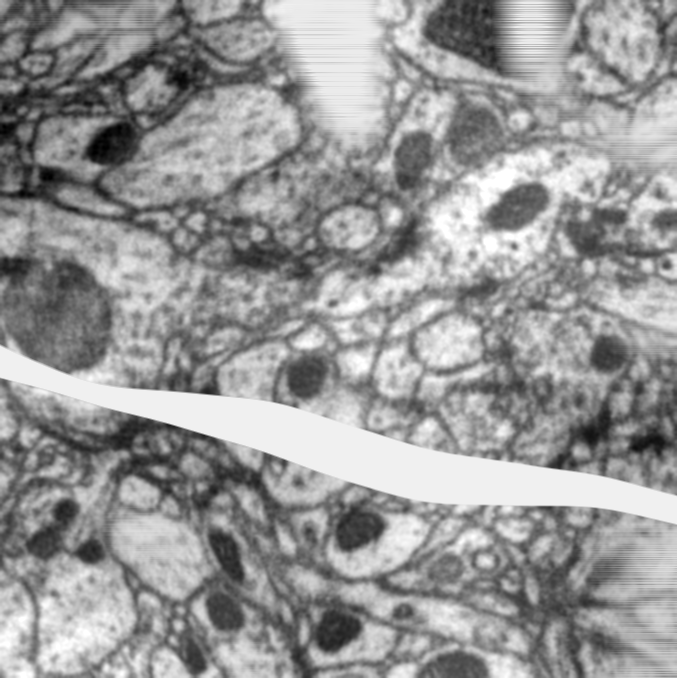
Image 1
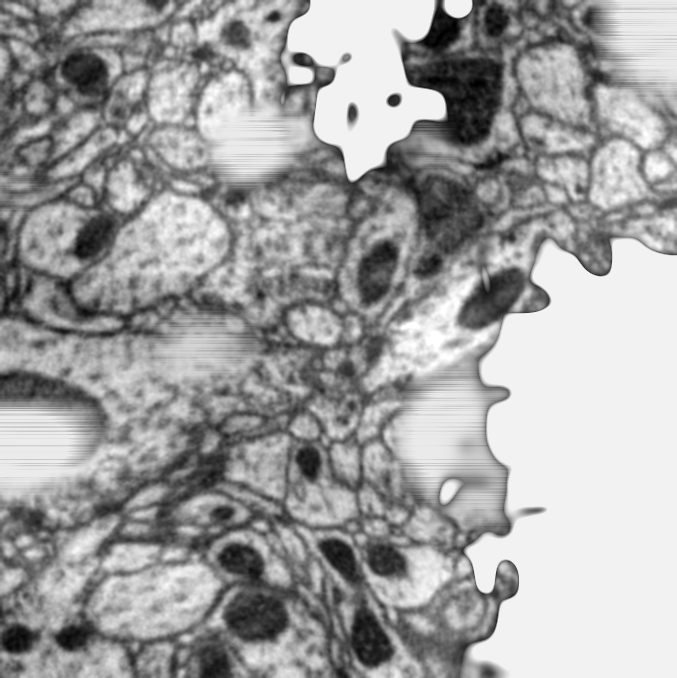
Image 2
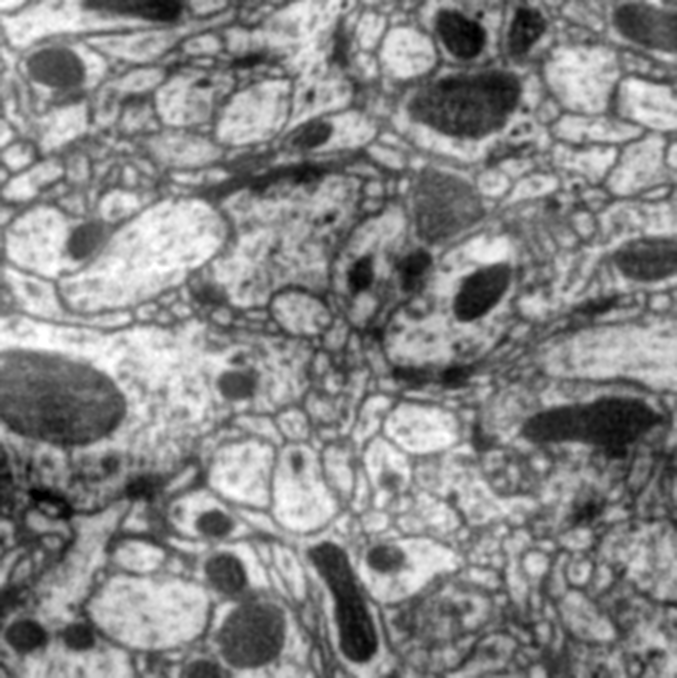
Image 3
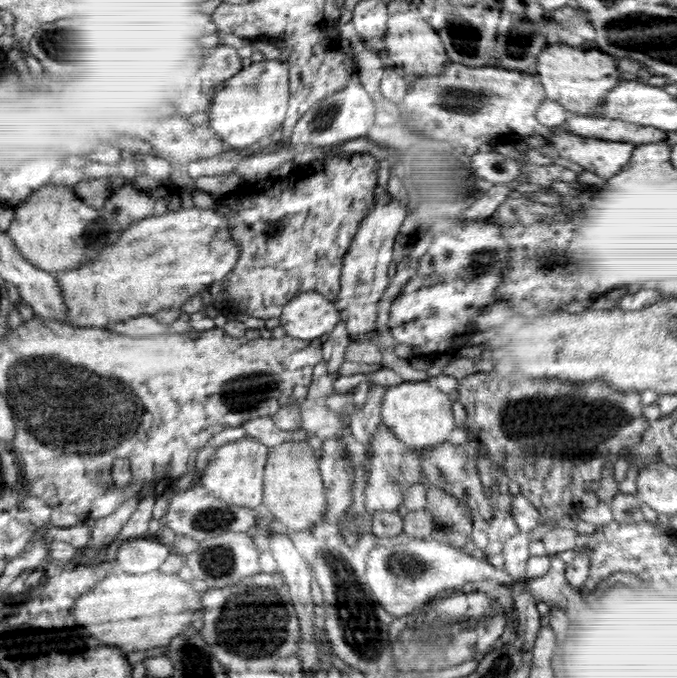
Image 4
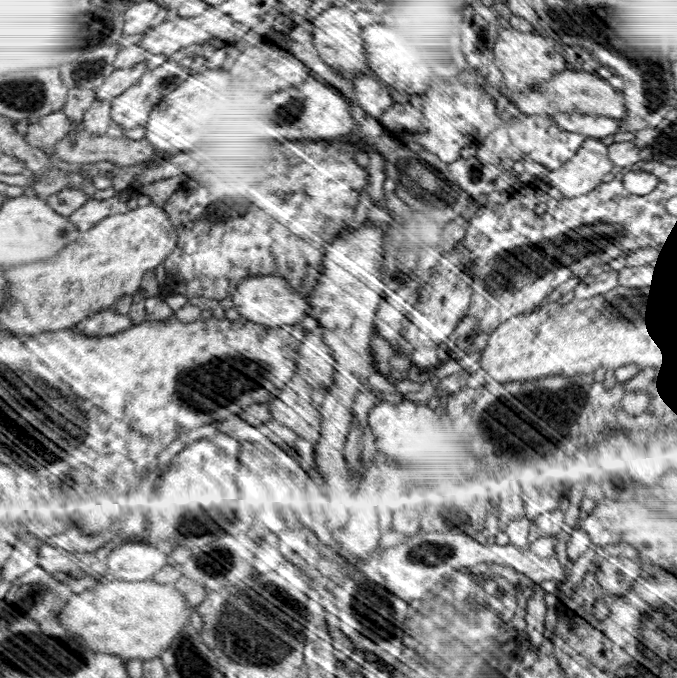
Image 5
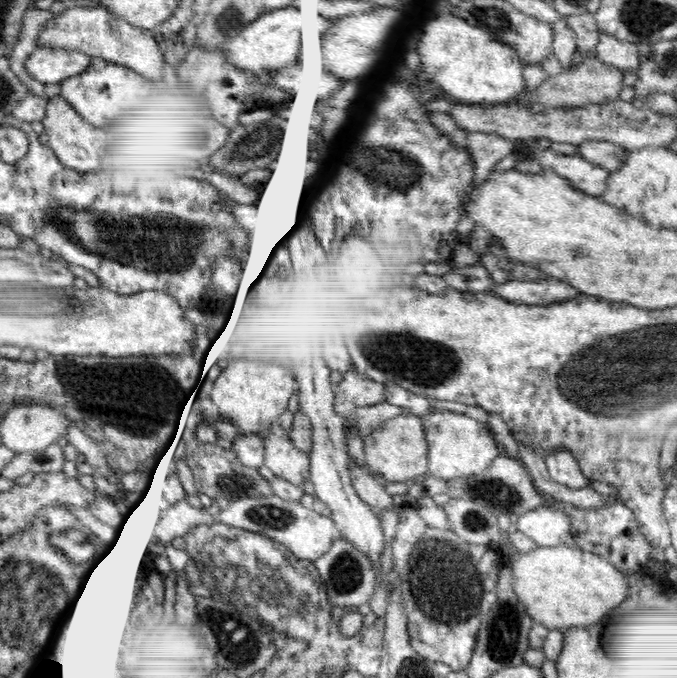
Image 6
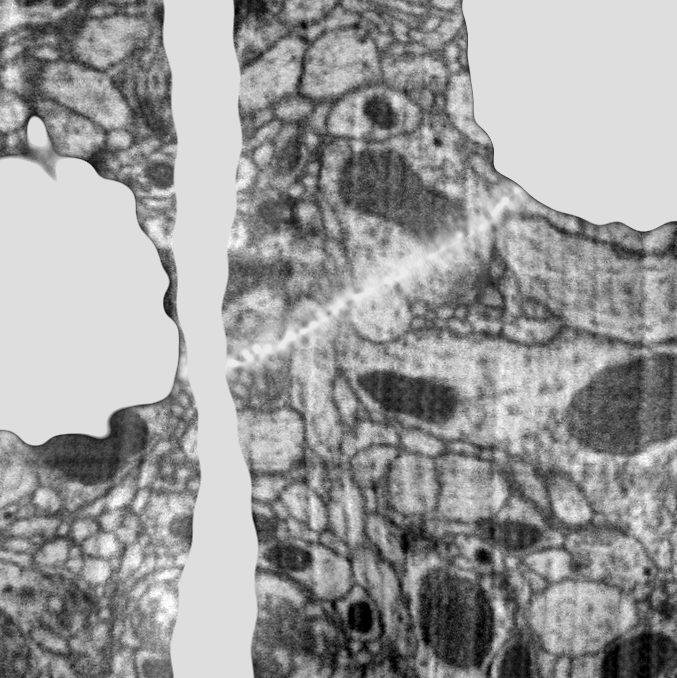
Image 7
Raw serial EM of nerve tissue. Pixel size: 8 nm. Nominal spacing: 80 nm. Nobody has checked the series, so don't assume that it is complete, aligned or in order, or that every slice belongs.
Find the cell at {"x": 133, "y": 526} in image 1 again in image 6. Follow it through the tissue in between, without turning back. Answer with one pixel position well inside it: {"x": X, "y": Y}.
{"x": 562, "y": 587}

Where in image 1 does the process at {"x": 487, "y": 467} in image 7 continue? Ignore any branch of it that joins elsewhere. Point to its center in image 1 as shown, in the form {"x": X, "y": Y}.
{"x": 249, "y": 376}

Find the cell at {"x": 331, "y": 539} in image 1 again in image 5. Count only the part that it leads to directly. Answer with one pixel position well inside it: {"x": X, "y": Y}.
{"x": 411, "y": 570}

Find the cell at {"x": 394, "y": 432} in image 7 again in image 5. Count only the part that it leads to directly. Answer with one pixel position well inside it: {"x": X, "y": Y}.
{"x": 296, "y": 411}

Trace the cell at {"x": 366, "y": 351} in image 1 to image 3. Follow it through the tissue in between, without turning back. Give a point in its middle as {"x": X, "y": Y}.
{"x": 337, "y": 460}

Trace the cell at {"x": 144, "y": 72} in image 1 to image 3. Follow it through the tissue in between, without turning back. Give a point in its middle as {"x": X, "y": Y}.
{"x": 117, "y": 206}

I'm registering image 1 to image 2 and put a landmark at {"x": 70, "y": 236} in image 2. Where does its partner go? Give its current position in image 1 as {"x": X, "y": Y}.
{"x": 84, "y": 137}

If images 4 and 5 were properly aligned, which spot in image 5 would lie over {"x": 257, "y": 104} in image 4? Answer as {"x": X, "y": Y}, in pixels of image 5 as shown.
{"x": 198, "y": 108}

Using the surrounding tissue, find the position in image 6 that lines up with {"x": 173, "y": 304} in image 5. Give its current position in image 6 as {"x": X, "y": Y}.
{"x": 446, "y": 273}

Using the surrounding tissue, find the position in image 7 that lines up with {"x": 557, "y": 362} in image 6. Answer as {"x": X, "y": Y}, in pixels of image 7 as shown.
{"x": 563, "y": 401}

